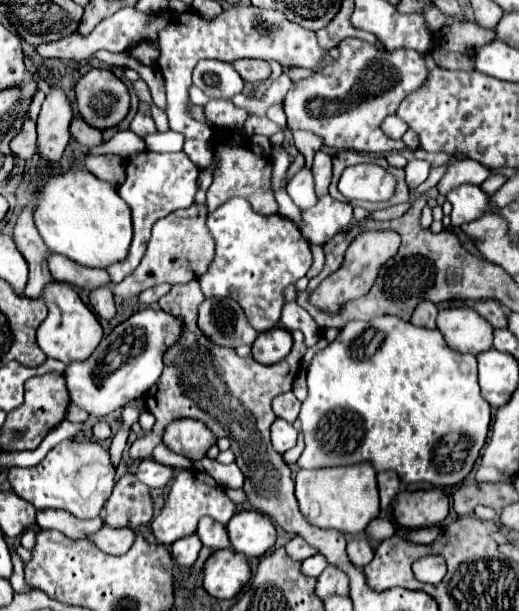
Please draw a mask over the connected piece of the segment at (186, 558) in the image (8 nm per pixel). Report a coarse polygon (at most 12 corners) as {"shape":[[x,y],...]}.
{"shape":[[197,534],[173,544],[173,558],[179,566],[193,566],[201,540]]}

